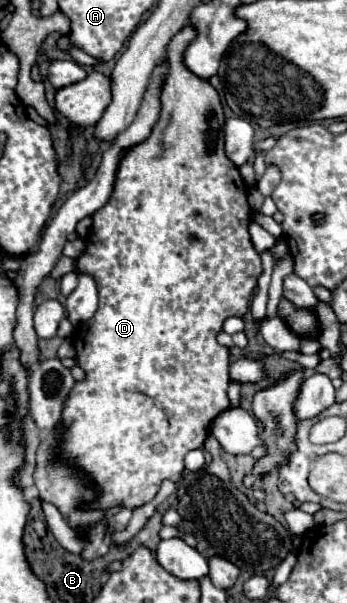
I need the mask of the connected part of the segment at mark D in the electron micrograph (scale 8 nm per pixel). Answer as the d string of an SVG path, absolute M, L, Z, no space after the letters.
M187 25L185 29L181 29L171 39L171 43L167 47L169 73L167 73L167 81L165 81L163 91L161 91L161 105L163 107L161 107L159 123L153 127L153 133L151 133L151 137L147 141L143 141L141 145L133 147L131 151L127 151L123 155L121 163L119 163L113 195L107 201L107 205L101 207L93 215L93 229L91 229L91 235L87 239L87 249L77 261L77 269L93 275L93 279L97 281L97 287L99 287L99 309L95 311L95 315L87 323L77 327L77 331L75 331L73 347L77 351L77 363L81 365L81 369L85 369L87 377L85 377L85 381L75 383L75 387L69 393L69 399L67 399L65 407L63 407L61 423L65 425L65 433L63 433L61 455L67 457L69 463L75 465L77 469L81 469L87 475L91 475L93 481L97 481L97 491L101 495L99 495L97 503L91 503L89 507L109 509L113 505L125 505L129 509L135 509L139 505L145 505L147 501L151 501L157 495L161 481L165 481L165 479L179 481L181 479L185 453L191 451L191 449L203 447L203 441L207 437L209 425L213 423L213 419L223 409L229 407L229 397L227 397L227 387L229 387L229 349L219 345L215 337L217 337L217 333L221 333L223 321L227 317L245 315L245 311L249 309L249 299L253 295L257 279L259 279L261 271L263 271L261 255L255 251L255 247L251 243L251 237L249 237L249 231L247 231L249 221L251 221L251 209L249 209L249 203L247 203L247 185L245 185L243 177L239 175L239 169L227 159L225 149L223 149L225 117L223 117L223 107L221 107L219 95L209 85L209 81L199 79L197 75L193 75L183 65L183 51L193 41L193 37L195 37L195 29L191 29Z

